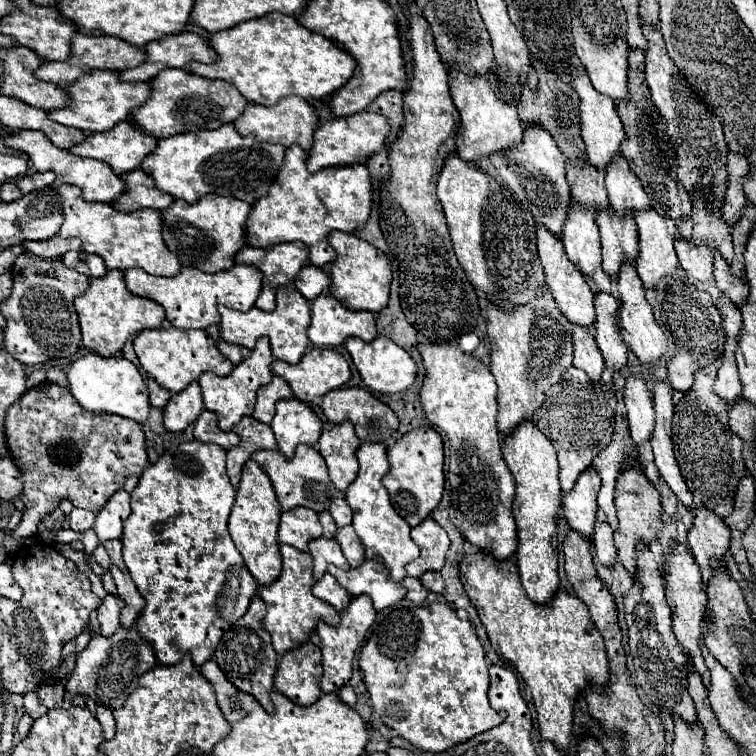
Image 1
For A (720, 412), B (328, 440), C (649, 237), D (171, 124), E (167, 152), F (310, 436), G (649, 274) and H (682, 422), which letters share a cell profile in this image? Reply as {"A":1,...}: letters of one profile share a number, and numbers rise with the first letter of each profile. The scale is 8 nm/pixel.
{"A":1,"B":2,"C":3,"D":4,"E":5,"F":6,"G":3,"H":1}

